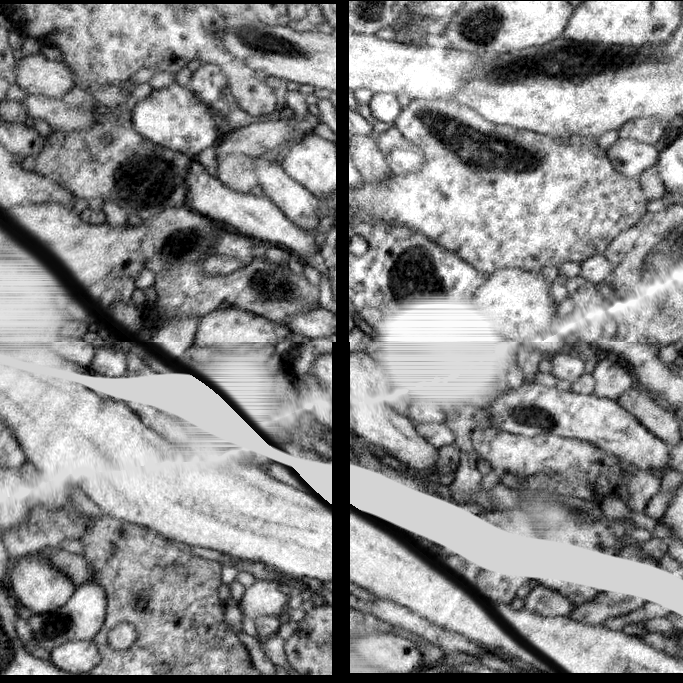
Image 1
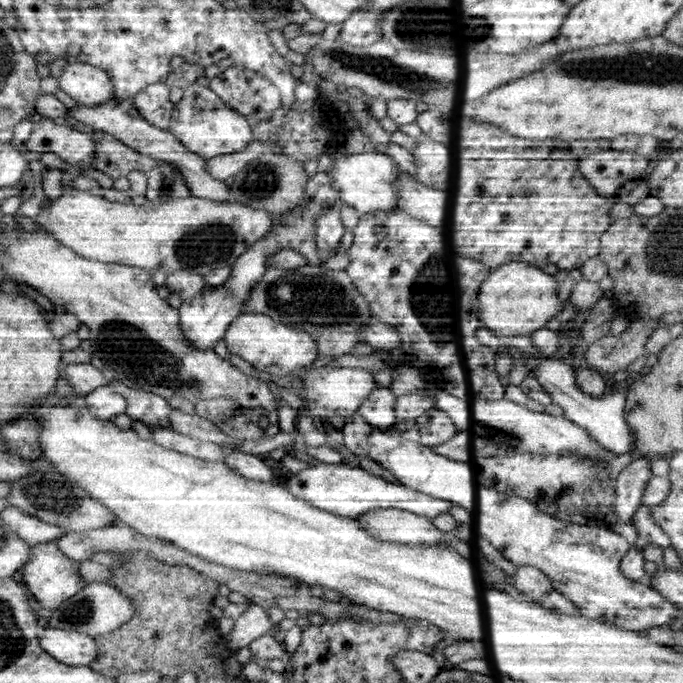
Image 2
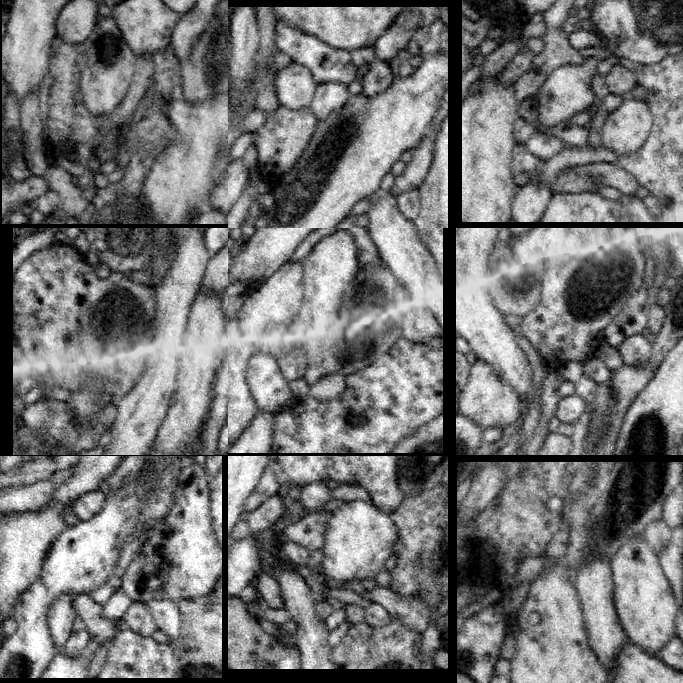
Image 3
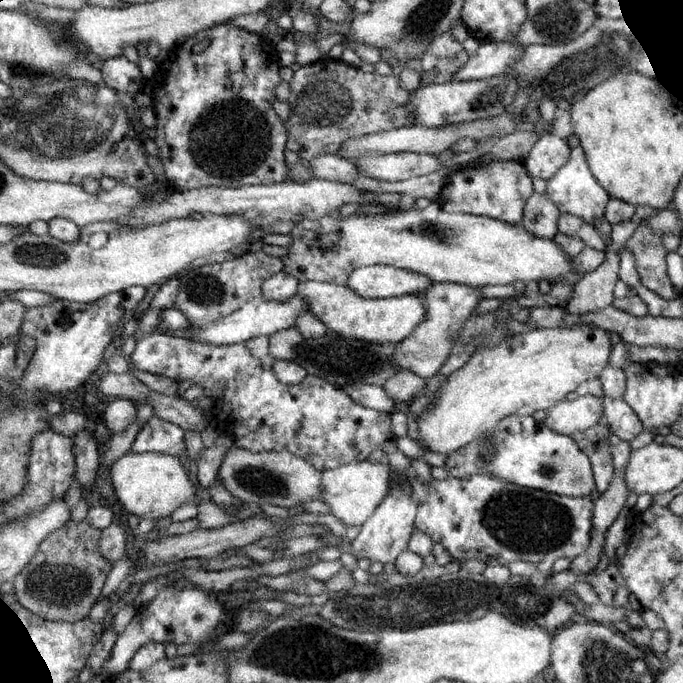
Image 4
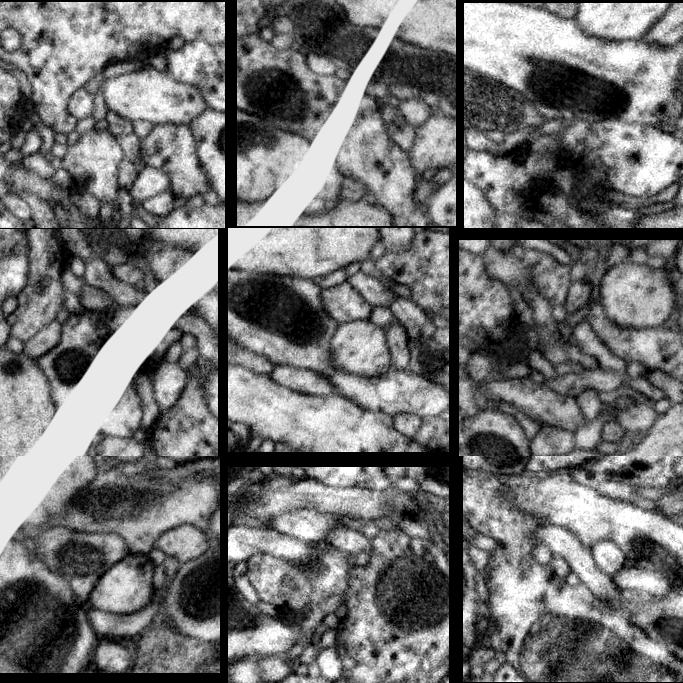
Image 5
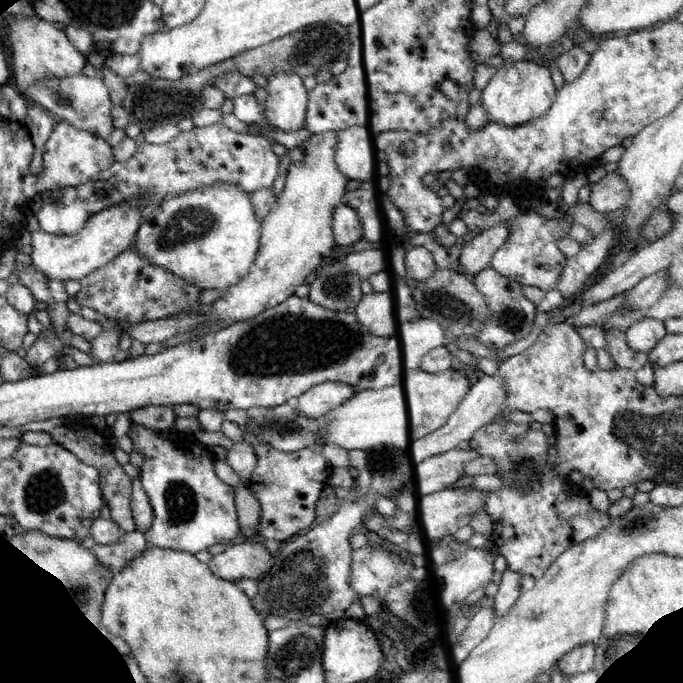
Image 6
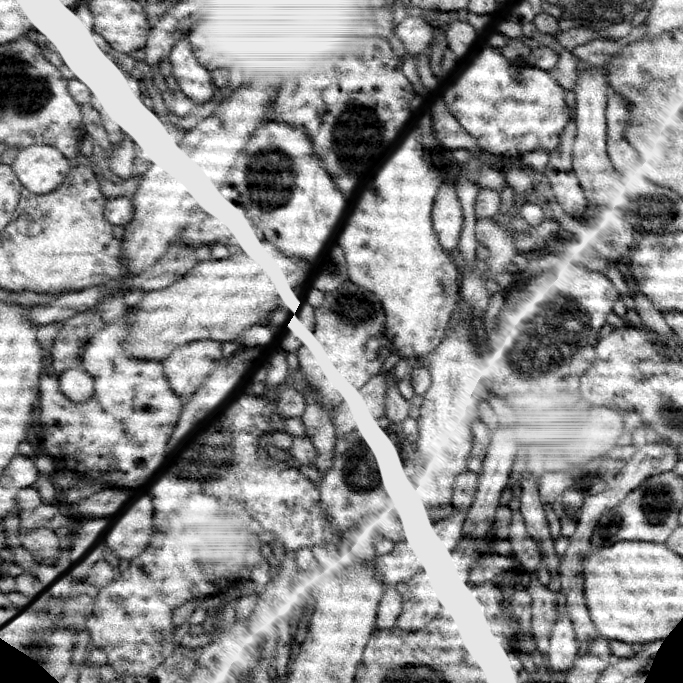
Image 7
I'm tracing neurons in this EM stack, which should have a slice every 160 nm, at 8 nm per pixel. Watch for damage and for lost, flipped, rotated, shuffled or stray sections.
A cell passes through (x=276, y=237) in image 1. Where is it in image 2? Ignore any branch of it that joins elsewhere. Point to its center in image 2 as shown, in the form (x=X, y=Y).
(x=117, y=117)

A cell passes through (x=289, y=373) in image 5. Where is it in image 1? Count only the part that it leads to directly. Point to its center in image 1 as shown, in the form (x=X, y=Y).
(x=358, y=373)

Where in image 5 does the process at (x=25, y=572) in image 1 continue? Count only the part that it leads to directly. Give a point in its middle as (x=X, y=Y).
(x=126, y=588)

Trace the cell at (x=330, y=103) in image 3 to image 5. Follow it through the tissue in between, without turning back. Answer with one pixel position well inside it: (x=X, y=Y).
(x=170, y=378)

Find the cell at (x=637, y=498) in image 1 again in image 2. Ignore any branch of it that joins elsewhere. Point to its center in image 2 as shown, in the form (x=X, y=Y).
(x=630, y=483)

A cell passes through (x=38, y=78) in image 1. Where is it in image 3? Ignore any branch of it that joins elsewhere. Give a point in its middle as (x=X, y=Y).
(x=625, y=129)

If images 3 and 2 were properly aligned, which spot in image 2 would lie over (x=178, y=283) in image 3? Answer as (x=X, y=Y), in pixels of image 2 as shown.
(x=320, y=518)

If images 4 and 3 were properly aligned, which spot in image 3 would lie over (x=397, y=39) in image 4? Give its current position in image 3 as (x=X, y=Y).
(x=114, y=126)

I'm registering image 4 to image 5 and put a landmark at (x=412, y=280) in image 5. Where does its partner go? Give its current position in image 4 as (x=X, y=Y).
(x=343, y=412)

